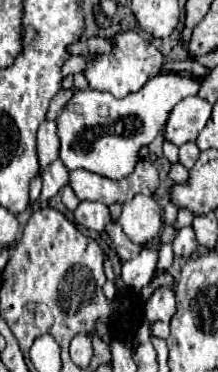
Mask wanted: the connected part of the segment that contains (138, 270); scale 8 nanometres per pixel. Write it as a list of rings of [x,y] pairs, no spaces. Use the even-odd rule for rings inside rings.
[[[143,249],[137,257],[123,263],[121,277],[131,291],[141,291],[155,273],[157,265],[157,249]]]

